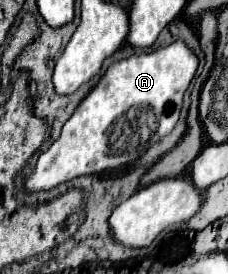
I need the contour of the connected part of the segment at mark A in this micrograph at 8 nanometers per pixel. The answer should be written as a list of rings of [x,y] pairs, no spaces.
[[[183,40],[171,42],[169,46],[149,54],[135,54],[125,60],[113,62],[101,76],[97,86],[79,102],[71,118],[65,122],[61,136],[45,152],[41,152],[31,174],[23,178],[25,192],[33,194],[51,190],[57,184],[69,182],[77,176],[99,174],[103,170],[127,164],[127,160],[121,156],[109,156],[107,130],[115,124],[119,116],[123,116],[133,106],[151,106],[159,120],[157,136],[163,138],[165,134],[169,134],[179,120],[179,112],[183,106],[183,92],[193,80],[197,66],[199,66],[197,56],[187,48],[187,44],[183,44]]]

